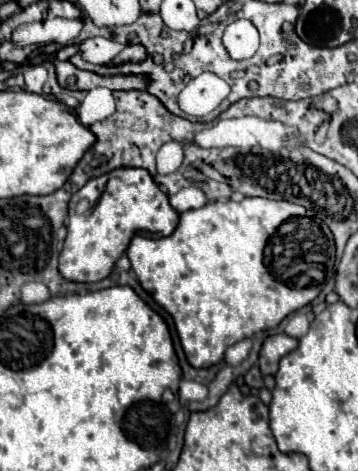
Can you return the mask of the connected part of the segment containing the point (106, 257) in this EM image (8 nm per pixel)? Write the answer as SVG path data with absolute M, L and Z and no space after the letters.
M117 168L91 178L71 196L67 216L67 238L59 256L59 272L71 282L99 282L107 278L115 262L125 254L131 238L139 232L171 236L179 224L179 214L169 204L167 194L143 168Z

